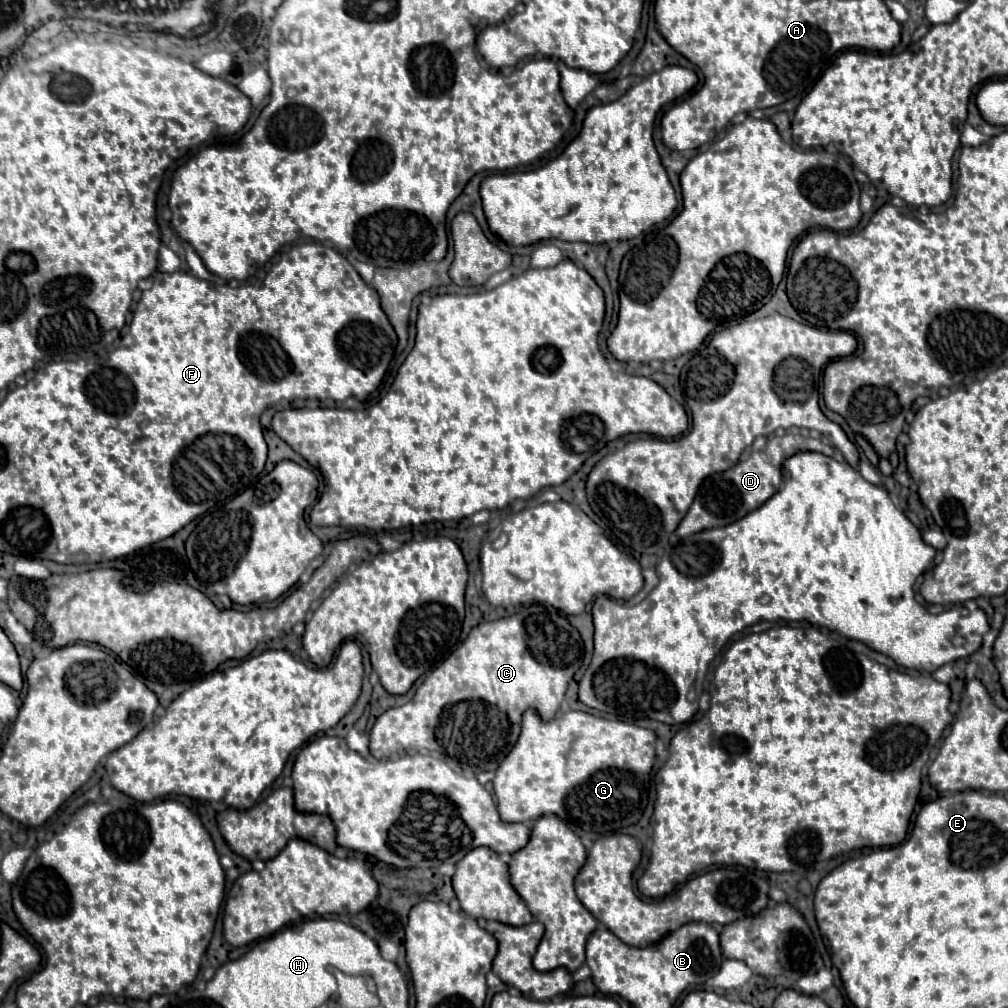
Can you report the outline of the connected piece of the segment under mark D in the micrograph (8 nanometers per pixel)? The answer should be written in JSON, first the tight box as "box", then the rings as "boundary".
{"box":[675,435,833,537],"boundary":[[[801,435],[771,437],[767,441],[765,451],[753,451],[749,459],[739,461],[735,467],[707,477],[675,533],[679,537],[689,537],[691,533],[699,533],[703,529],[729,525],[731,521],[739,521],[739,517],[745,517],[747,513],[755,511],[759,505],[763,505],[763,501],[771,499],[779,491],[783,483],[783,475],[781,475],[783,461],[801,451],[819,451],[825,453],[827,457],[833,457],[833,447],[823,445],[819,439],[813,437],[801,437]]]}

